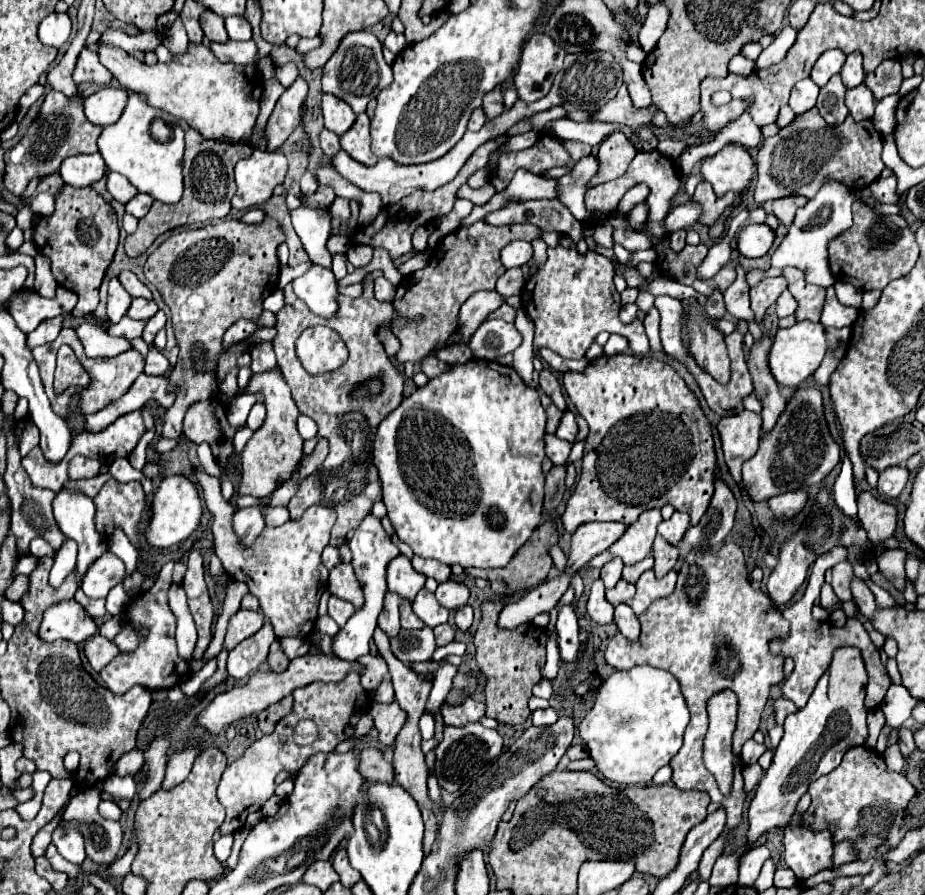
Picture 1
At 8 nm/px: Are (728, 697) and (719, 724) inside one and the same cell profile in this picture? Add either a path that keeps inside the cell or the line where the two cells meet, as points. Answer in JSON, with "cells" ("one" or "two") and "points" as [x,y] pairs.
{"cells":"one","points":[[723,711]]}

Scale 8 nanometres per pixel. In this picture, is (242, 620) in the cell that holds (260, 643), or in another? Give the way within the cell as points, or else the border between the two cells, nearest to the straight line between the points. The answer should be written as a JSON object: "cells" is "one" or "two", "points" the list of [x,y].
{"cells":"two","points":[[228,652],[234,649],[238,643],[244,641],[244,639],[255,635],[262,628],[265,618]]}

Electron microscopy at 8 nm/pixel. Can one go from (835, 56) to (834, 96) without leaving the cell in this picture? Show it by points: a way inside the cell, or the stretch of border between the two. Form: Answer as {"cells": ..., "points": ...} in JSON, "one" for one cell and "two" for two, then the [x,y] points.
{"cells":"two","points":[[821,88],[824,87],[824,85],[827,85],[828,81],[834,75],[839,74]]}

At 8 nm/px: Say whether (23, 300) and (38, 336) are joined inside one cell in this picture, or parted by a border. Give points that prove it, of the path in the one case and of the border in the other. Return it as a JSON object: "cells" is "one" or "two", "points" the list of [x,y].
{"cells":"two","points":[[27,334],[34,331],[42,321],[63,315]]}

